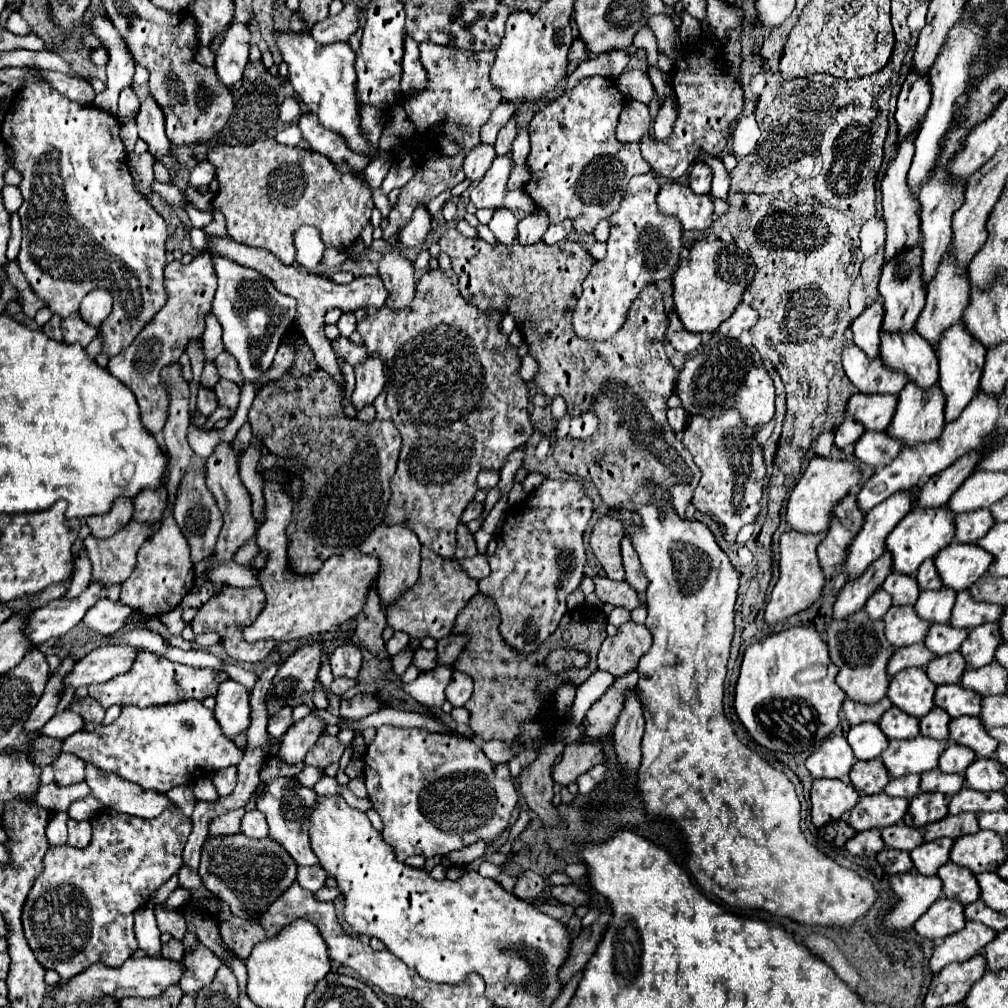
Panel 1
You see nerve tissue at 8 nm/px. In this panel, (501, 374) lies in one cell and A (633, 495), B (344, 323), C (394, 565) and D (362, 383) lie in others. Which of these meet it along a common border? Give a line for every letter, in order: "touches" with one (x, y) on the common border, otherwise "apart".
A: touches (470, 301)
B: touches (356, 320)
C: touches (407, 527)
D: touches (382, 364)

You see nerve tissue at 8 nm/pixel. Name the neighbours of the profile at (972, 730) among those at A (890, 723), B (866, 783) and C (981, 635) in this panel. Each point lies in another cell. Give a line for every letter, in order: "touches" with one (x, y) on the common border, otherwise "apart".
A: apart
B: apart
C: apart

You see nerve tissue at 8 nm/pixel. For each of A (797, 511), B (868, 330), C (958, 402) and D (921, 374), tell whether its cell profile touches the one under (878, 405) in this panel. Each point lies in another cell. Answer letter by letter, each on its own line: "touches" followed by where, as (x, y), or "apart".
A: apart
B: apart
C: apart
D: apart

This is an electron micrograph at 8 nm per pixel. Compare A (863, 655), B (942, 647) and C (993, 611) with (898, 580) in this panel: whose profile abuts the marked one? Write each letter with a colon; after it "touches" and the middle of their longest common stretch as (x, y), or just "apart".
A: apart
B: apart
C: apart

